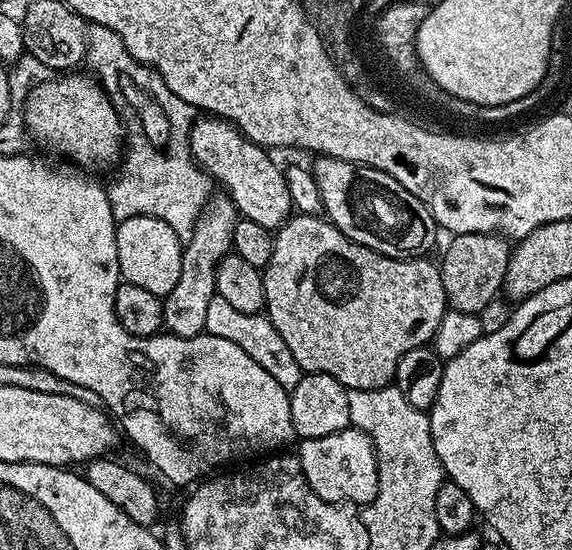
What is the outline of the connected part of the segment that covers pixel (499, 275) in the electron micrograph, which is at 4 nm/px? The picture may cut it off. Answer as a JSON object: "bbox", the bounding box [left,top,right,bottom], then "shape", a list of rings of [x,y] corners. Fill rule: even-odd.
{"bbox":[438,232,512,314],"shape":[[[471,232],[461,236],[453,235],[444,252],[444,257],[438,260],[438,267],[442,274],[442,286],[446,290],[448,308],[457,312],[471,312],[479,314],[491,300],[497,299],[498,293],[503,289],[506,276],[506,266],[512,257],[512,248],[505,237],[497,236],[491,232]]]}

